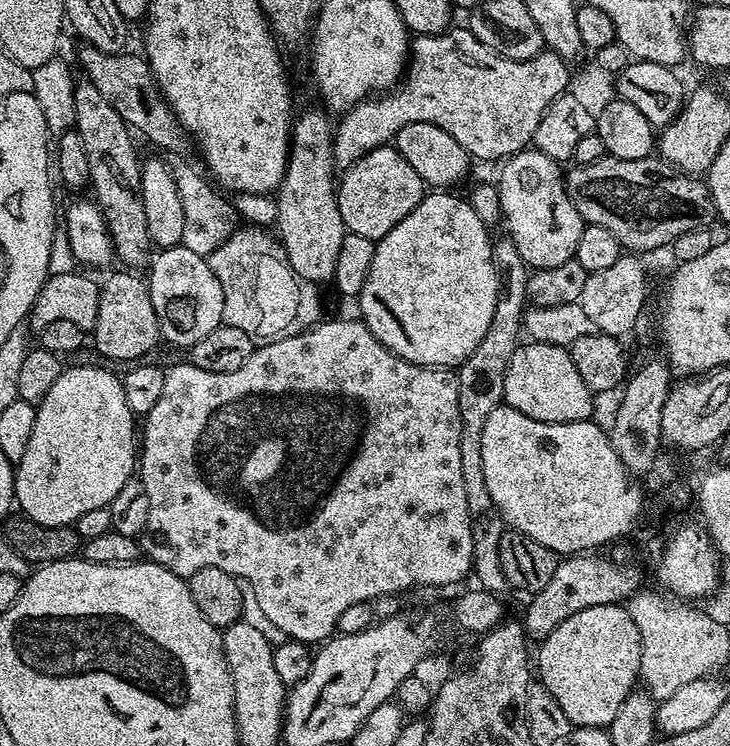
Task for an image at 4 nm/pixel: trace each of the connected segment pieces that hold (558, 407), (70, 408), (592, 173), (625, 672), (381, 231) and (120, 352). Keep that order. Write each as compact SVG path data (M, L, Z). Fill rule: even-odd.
M524 342L516 347L506 366L503 403L538 422L569 424L593 419L592 400L594 393L582 382L568 348L535 342Z
M68 368L61 371L58 382L50 386L46 398L42 398L36 405L36 417L34 418L34 430L30 434L30 442L26 442L26 454L15 465L14 475L16 477L16 491L14 493L15 503L21 508L23 515L31 523L41 524L49 528L50 526L72 526L82 514L87 514L89 510L107 508L111 505L112 499L126 486L128 480L133 479L134 473L138 468L138 424L134 419L134 413L130 406L126 406L126 390L124 389L123 379L119 375L115 376L112 372L107 372L104 368Z
M605 154L598 162L594 162L593 164L572 166L572 169L567 169L566 172L566 187L570 202L574 202L574 210L578 210L578 214L584 219L584 223L593 224L594 226L606 226L606 230L610 230L610 234L614 234L614 238L618 238L621 249L627 250L632 254L645 254L644 252L652 252L655 248L667 249L671 245L672 240L678 238L678 234L686 234L695 228L703 228L711 225L713 223L711 220L714 220L712 195L708 193L707 183L695 175L685 174L677 170L667 160L656 154L647 156L646 158L634 158L633 160L619 160Z
M618 604L606 606L590 606L586 610L578 610L578 614L566 618L562 626L558 626L544 640L539 641L540 653L535 653L534 664L540 667L539 683L550 690L554 702L562 706L566 718L578 728L607 729L614 722L614 714L622 707L622 702L634 691L640 675L640 659L642 658L642 642L638 634L638 626L634 626L634 618L630 618L627 607Z
M395 146L370 150L341 176L344 177L339 177L336 201L344 227L348 232L362 234L362 238L370 238L374 242L390 234L390 230L394 230L394 226L398 226L398 222L402 222L402 218L406 218L406 214L410 214L410 210L414 210L414 206L418 206L418 202L426 195L424 180L418 178L418 174L414 174L414 166L410 166L410 162L402 158L402 154Z
M132 270L119 271L100 284L98 322L94 329L96 348L108 360L136 362L147 357L144 355L156 343L161 343L158 314L154 314L154 302L150 302L150 290L145 277Z

